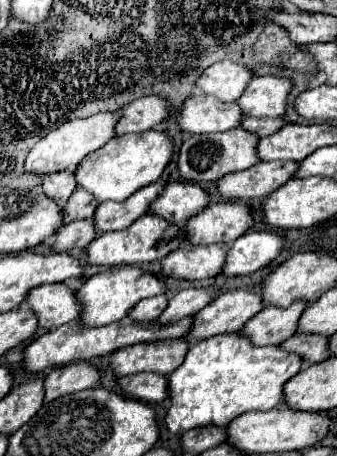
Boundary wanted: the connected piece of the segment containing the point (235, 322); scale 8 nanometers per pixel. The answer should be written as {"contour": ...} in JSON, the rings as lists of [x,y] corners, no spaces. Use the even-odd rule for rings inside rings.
{"contour":[[[227,291],[217,295],[209,307],[193,315],[193,325],[183,337],[189,345],[219,333],[235,333],[241,325],[263,309],[257,291]]]}

